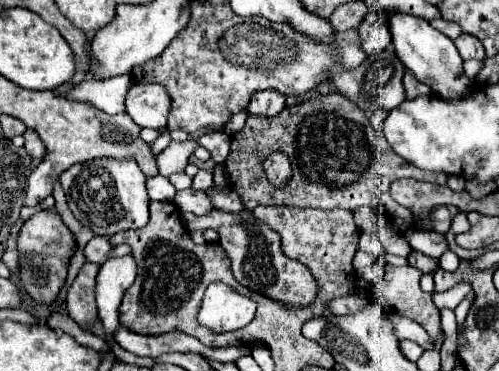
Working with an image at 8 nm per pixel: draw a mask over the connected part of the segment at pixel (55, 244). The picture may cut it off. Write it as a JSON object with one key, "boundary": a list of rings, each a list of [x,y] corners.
{"boundary":[[[42,209],[42,211],[36,211],[30,219],[26,219],[20,235],[18,235],[18,253],[26,253],[26,251],[36,251],[44,257],[44,261],[48,263],[50,267],[50,277],[48,277],[48,287],[36,287],[32,281],[32,275],[28,271],[18,271],[20,275],[20,281],[24,285],[24,289],[30,293],[32,299],[40,301],[40,303],[54,303],[54,299],[58,297],[60,289],[64,287],[66,283],[66,275],[68,275],[68,263],[70,263],[70,257],[74,255],[74,249],[76,249],[76,237],[74,233],[64,225],[64,221],[60,219],[60,215],[54,211],[54,209]]]}

